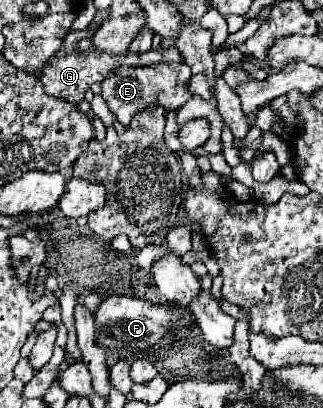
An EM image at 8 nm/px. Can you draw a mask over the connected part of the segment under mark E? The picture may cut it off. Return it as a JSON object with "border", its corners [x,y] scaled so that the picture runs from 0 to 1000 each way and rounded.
{"border":[[[511,152],[486,162],[368,162],[313,206],[313,235],[325,240],[337,270],[362,284],[362,294],[381,309],[393,309],[406,289],[443,260],[461,260],[461,255],[492,255],[511,270],[554,270],[579,245],[591,245],[585,191],[591,191],[591,172],[567,152],[542,152],[542,157]]]}

